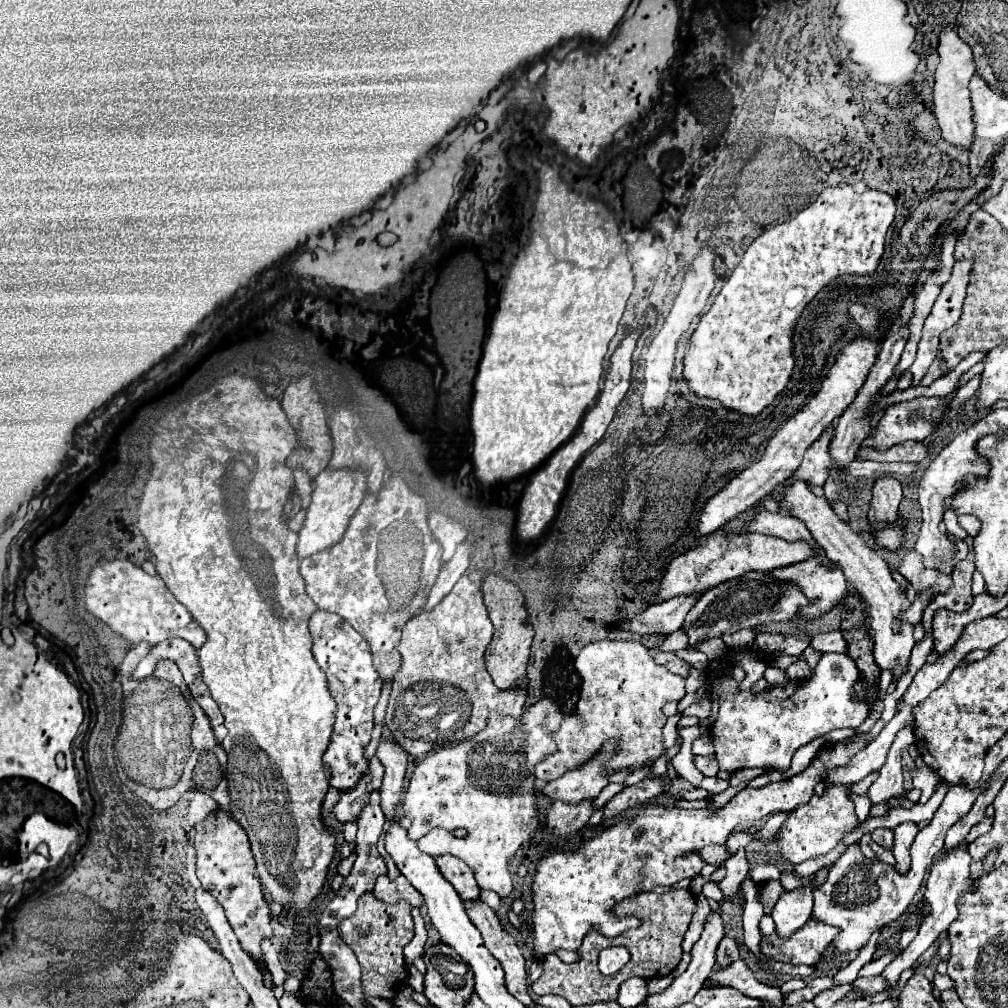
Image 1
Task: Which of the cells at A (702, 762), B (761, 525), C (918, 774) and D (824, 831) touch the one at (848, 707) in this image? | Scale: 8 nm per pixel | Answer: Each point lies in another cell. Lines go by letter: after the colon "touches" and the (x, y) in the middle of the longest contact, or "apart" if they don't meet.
A: touches (716, 761)
B: apart
C: apart
D: apart

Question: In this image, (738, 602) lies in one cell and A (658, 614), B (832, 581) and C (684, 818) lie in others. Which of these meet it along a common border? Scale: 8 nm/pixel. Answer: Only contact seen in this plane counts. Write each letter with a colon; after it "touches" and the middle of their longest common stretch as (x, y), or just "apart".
A: touches (687, 613)
B: touches (799, 588)
C: apart

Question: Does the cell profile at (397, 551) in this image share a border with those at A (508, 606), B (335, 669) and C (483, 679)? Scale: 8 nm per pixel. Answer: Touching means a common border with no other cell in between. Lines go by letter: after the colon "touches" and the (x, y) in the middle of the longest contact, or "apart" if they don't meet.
A: apart
B: touches (364, 639)
C: touches (399, 665)

